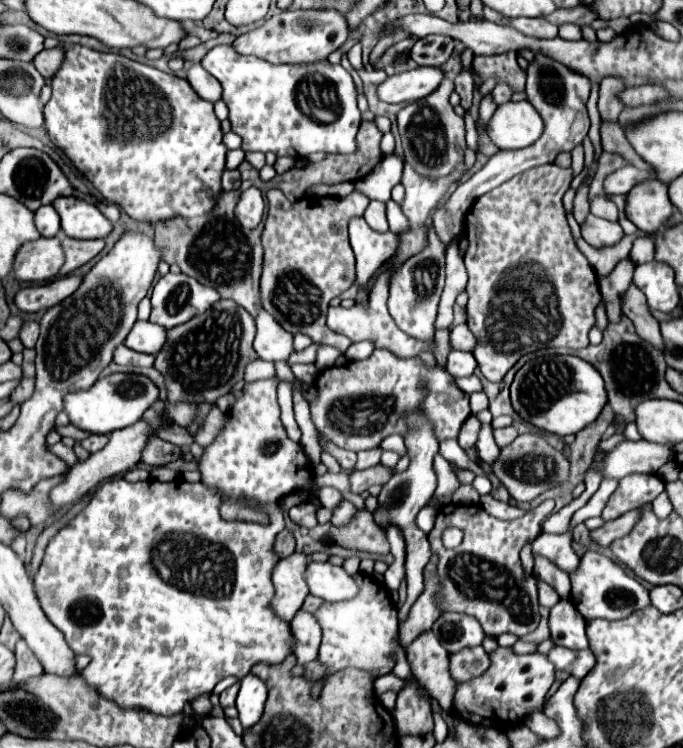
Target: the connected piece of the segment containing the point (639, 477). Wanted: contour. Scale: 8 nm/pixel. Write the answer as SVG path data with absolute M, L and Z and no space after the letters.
M632 474L620 480L616 492L610 496L606 508L602 510L602 520L610 522L620 518L632 508L640 508L652 502L664 490L664 480L658 474Z

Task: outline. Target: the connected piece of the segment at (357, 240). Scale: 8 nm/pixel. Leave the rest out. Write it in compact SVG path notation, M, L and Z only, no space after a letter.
M364 218L350 220L350 244L356 254L356 284L358 306L368 306L368 280L370 276L394 254L398 236L392 232L372 230Z

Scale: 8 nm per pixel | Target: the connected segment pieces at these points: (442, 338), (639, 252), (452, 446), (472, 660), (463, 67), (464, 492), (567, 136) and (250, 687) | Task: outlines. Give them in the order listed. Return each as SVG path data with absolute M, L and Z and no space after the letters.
M439 329L436 330L434 335L436 343L434 355L440 368L444 368L444 370L446 370L447 357L451 350L449 345L449 332L448 329Z
M640 236L634 240L632 252L630 252L630 260L634 264L644 264L644 262L652 262L654 260L654 240L650 236Z
M448 438L448 440L442 440L442 442L440 442L440 454L442 454L448 462L454 462L456 468L468 468L468 470L472 471L477 476L488 477L493 486L491 492L496 490L501 483L496 476L485 472L476 462L470 462L468 456L466 456L466 452L460 448L458 440L454 440L454 438Z
M482 646L464 648L462 652L450 654L450 672L456 682L468 682L476 676L482 676L488 664L490 664L490 658Z
M464 48L460 52L460 72L458 72L456 80L454 80L456 92L462 98L460 104L466 110L472 106L472 94L474 94L474 76L472 76L472 66L470 66L472 58L474 58L474 54L470 52L470 48Z
M461 485L452 496L453 504L477 504L480 500L478 492L469 485Z
M536 52L534 60L528 62L528 68L526 68L526 96L528 96L528 102L538 110L538 114L542 116L542 120L546 124L544 134L540 136L540 140L536 140L528 148L496 152L478 172L474 172L464 184L460 184L452 192L452 196L446 200L446 204L442 204L432 214L432 222L434 222L434 228L440 236L440 240L448 244L452 238L462 234L464 216L470 210L470 206L474 204L474 200L478 200L482 194L494 190L496 186L500 186L502 182L510 180L512 176L516 176L524 170L530 170L534 166L552 164L560 152L572 152L572 148L582 144L584 138L588 136L588 128L590 128L590 118L588 118L588 110L586 110L588 94L590 94L590 80L586 76L570 70L568 66L564 66L562 62L558 62L554 58L544 56L542 52Z
M254 674L244 676L242 688L240 688L238 700L236 700L236 708L240 712L240 722L242 722L244 732L260 720L264 702L266 702L266 694L268 694L266 684L258 676L254 676Z

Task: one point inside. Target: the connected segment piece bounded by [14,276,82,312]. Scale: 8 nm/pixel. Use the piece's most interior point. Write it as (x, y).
(35, 298)

